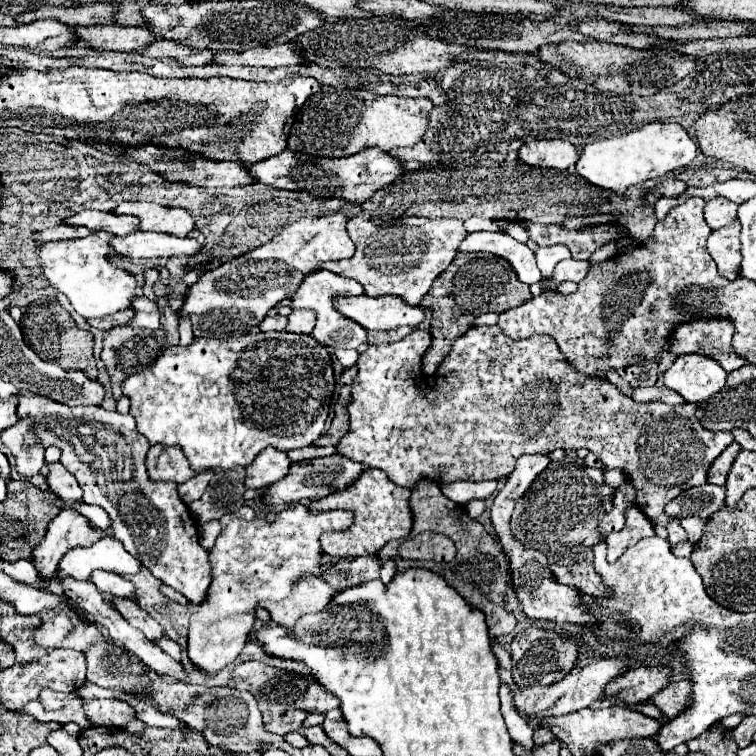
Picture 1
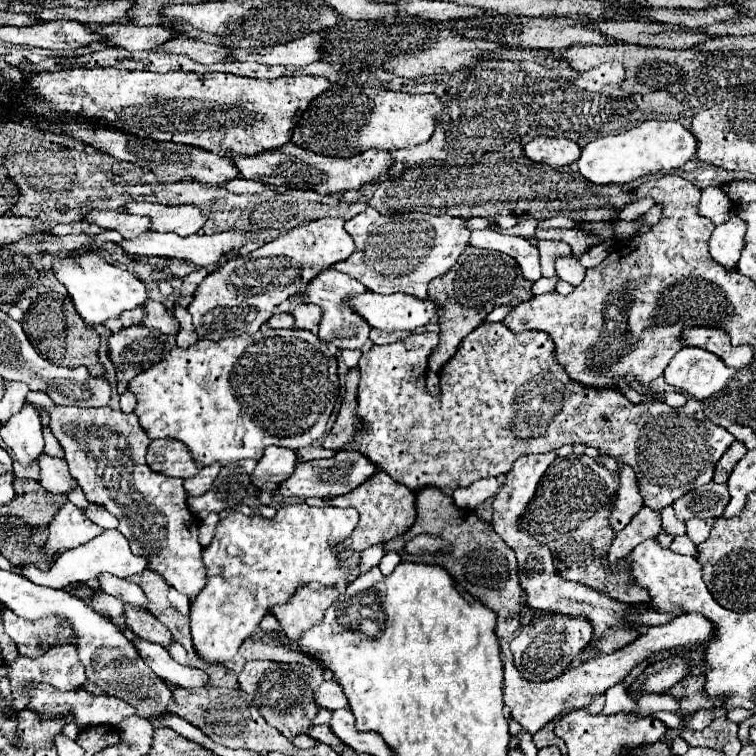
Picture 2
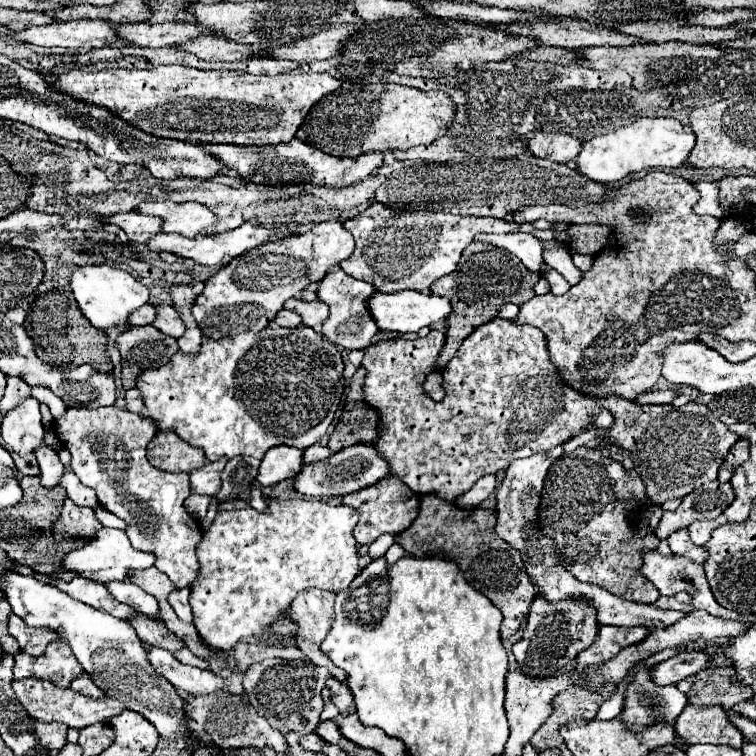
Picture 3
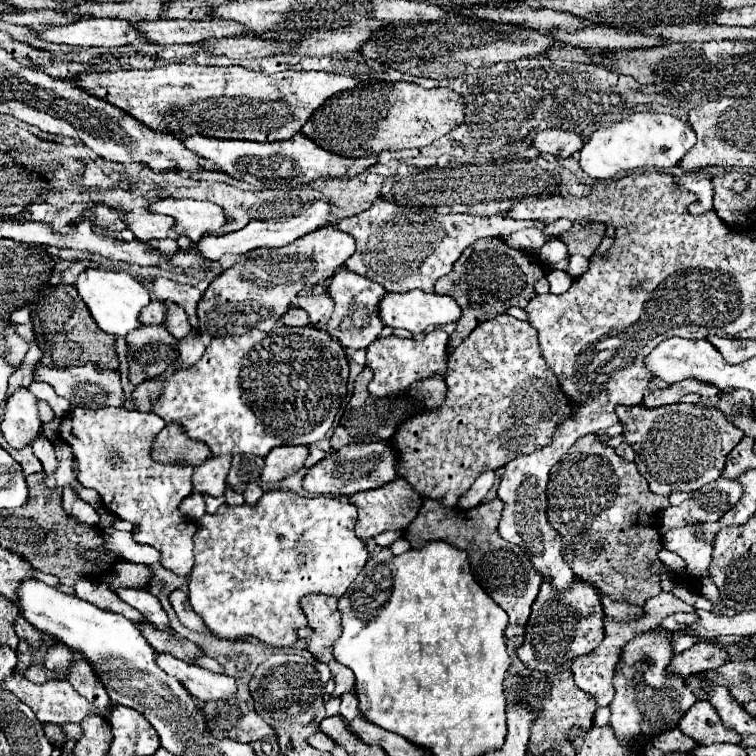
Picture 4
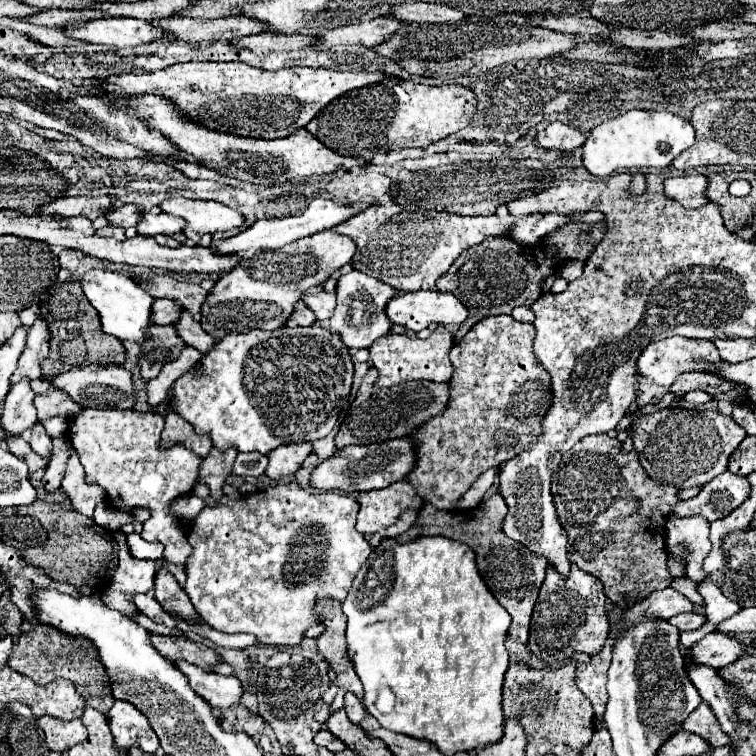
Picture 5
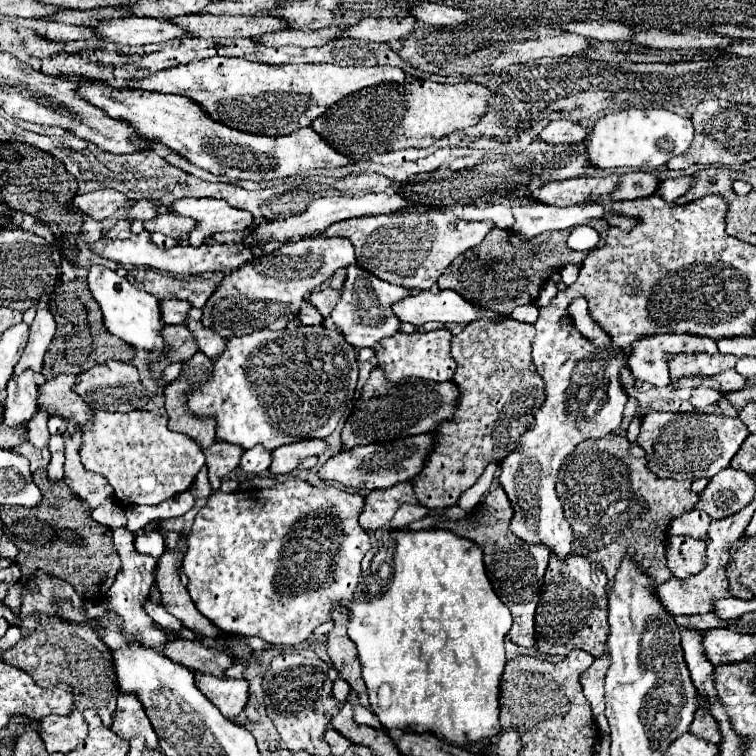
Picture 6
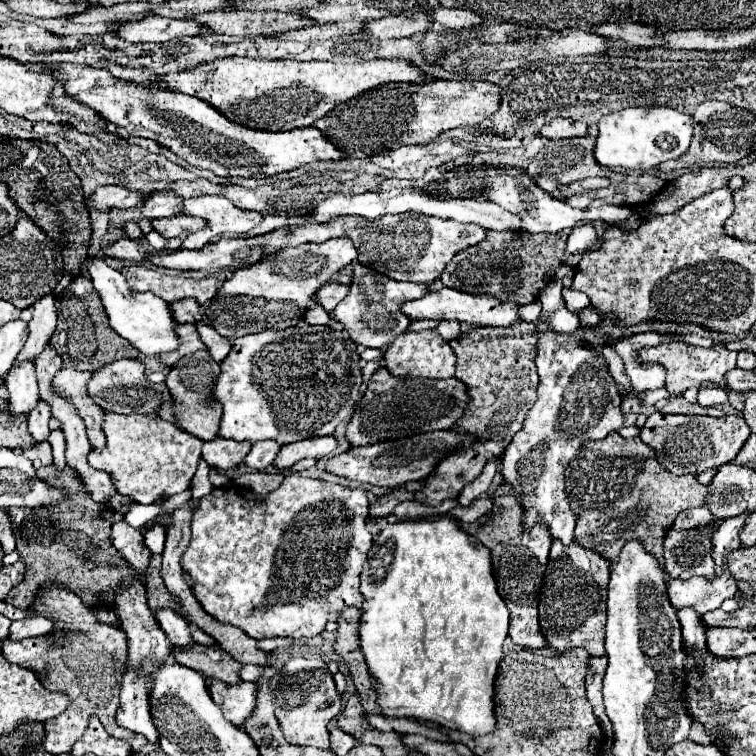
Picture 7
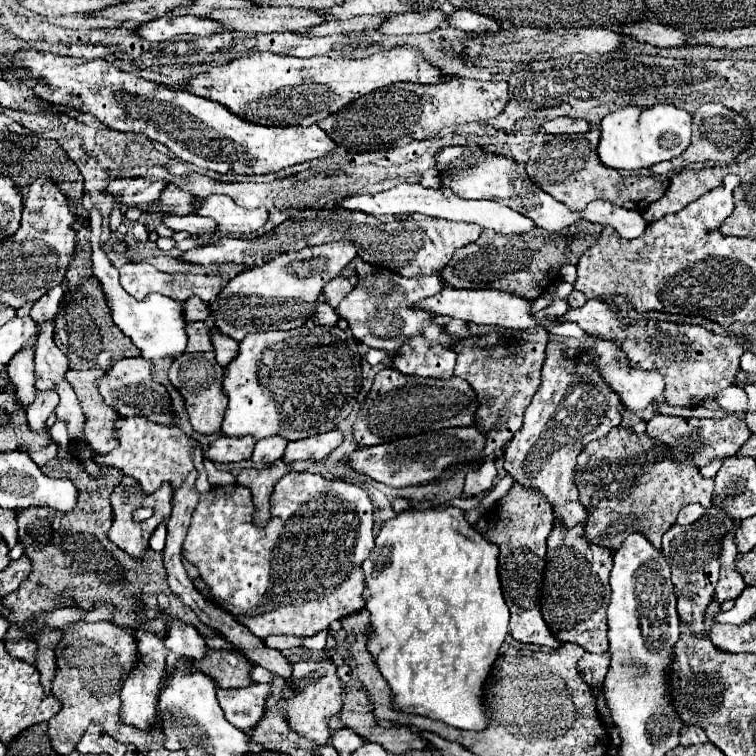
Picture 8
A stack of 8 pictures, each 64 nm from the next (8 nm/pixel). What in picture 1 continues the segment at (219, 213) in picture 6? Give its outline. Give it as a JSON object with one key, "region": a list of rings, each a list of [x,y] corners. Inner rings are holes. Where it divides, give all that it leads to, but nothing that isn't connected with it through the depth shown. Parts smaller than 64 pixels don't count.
{"region":[[[120,202],[114,214],[130,214],[140,220],[138,230],[164,232],[178,238],[186,238],[194,230],[192,216],[182,208],[166,208],[152,202]]]}

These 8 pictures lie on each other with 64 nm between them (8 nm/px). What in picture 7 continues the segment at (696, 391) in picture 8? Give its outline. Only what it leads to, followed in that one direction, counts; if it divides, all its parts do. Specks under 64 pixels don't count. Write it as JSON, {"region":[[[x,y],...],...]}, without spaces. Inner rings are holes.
{"region":[[[592,306],[582,310],[582,314],[578,314],[578,318],[580,318],[580,324],[586,328],[600,328],[600,324],[602,324],[602,316],[598,312],[594,312]],[[668,342],[662,344],[658,348],[650,348],[650,350],[642,350],[640,358],[646,362],[658,362],[668,370],[668,378],[666,378],[666,388],[670,394],[674,396],[682,396],[684,390],[696,386],[696,388],[704,388],[706,380],[718,382],[718,384],[726,384],[724,382],[724,374],[732,368],[736,368],[736,356],[738,352],[730,352],[726,348],[722,348],[722,344],[716,344],[710,350],[704,348],[696,348],[696,346],[688,346],[682,342]]]}

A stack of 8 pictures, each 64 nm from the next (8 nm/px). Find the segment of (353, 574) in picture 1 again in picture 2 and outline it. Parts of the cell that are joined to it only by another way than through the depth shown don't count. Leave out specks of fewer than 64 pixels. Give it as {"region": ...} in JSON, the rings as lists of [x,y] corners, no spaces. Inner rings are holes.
{"region":[[[376,544],[376,548],[368,548],[366,552],[362,552],[360,554],[360,574],[366,574],[366,572],[370,572],[374,566],[378,566],[380,564],[380,560],[382,560],[382,556],[384,556],[384,544]]]}

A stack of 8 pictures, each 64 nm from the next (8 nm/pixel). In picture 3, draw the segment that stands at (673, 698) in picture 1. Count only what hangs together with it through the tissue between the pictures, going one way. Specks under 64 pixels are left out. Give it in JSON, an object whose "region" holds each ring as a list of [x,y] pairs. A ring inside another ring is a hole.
{"region":[[[706,668],[698,674],[692,674],[676,684],[680,692],[688,696],[688,704],[696,708],[706,706],[722,706],[732,708],[734,704],[748,700],[752,696],[750,688],[738,688],[738,684],[730,684],[730,676],[734,676],[734,668]]]}

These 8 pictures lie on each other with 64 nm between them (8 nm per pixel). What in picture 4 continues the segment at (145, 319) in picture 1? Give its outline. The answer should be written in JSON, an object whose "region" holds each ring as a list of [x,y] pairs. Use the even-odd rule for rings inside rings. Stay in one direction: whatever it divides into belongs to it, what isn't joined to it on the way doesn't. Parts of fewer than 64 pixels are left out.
{"region":[[[166,302],[166,306],[168,306],[168,310],[166,310],[166,316],[168,318],[164,320],[164,326],[168,328],[168,332],[172,332],[172,336],[176,340],[188,336],[190,334],[190,324],[188,324],[186,312],[180,306],[172,304],[172,302]]]}

